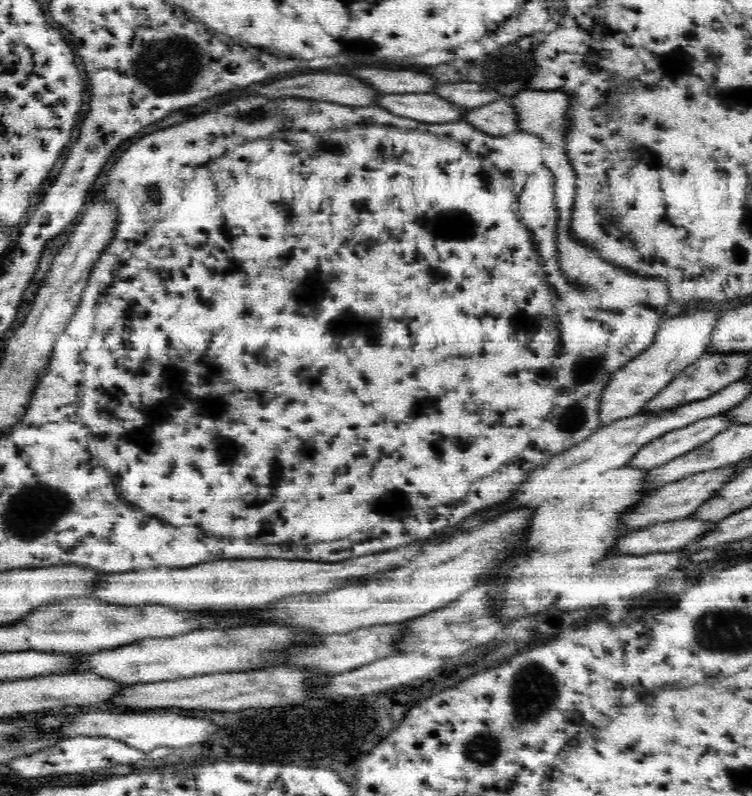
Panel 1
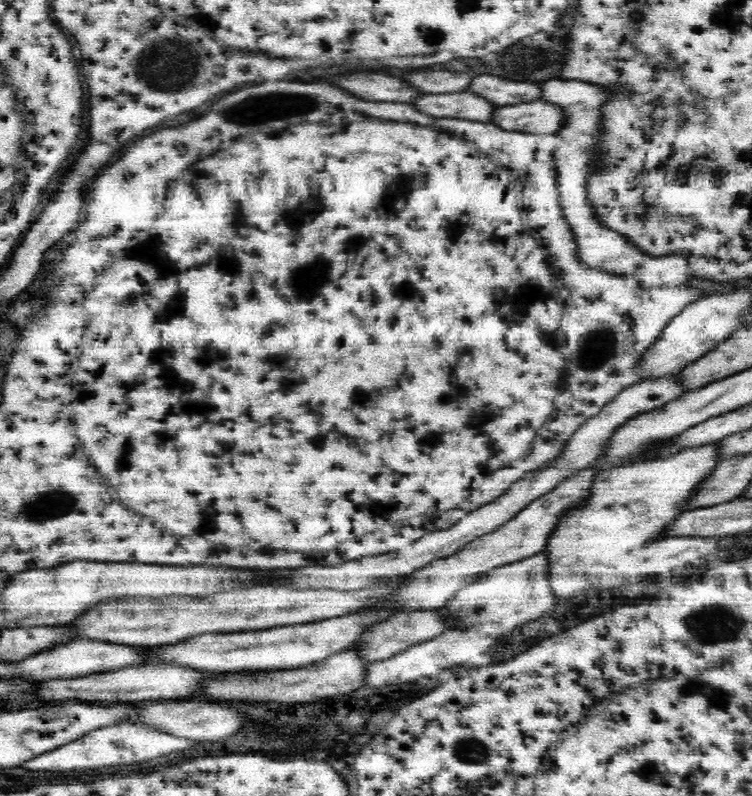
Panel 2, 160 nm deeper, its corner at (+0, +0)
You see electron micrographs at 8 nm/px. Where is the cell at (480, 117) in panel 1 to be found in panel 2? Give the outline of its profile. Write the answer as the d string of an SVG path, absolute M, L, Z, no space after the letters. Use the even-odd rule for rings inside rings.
M538 99L526 104L500 106L492 114L492 123L504 130L529 131L532 134L554 134L562 128L566 115L562 107Z

